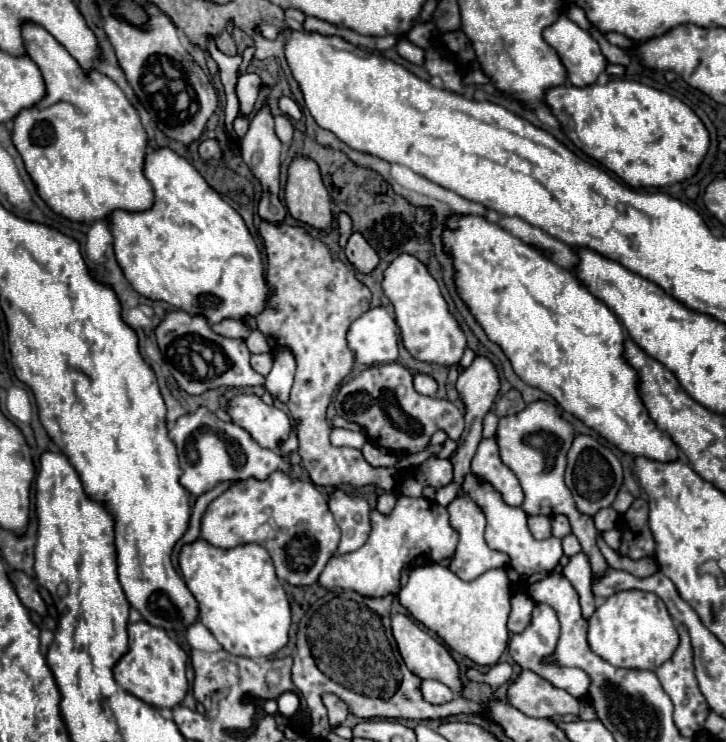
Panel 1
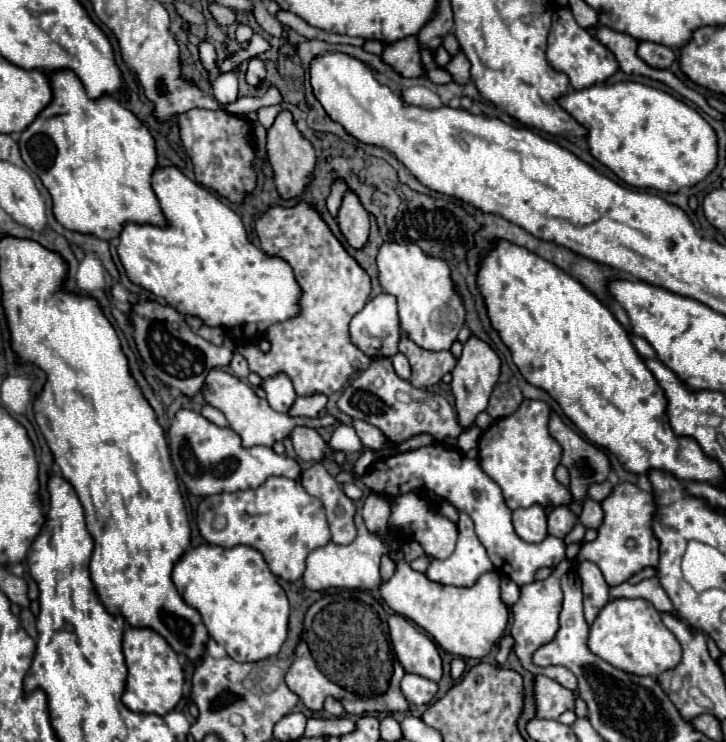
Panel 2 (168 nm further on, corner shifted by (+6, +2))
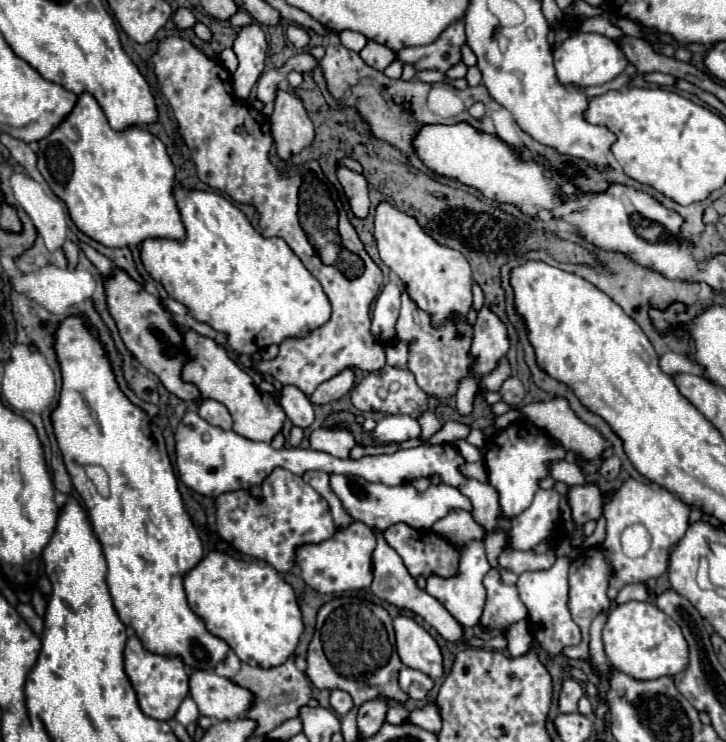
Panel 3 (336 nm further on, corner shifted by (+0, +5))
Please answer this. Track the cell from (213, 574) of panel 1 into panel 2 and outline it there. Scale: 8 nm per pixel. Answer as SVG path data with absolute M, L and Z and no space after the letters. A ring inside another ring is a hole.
M195 546L175 564L173 582L183 600L201 614L209 636L225 646L235 662L257 662L281 650L287 638L289 602L259 550L251 546Z

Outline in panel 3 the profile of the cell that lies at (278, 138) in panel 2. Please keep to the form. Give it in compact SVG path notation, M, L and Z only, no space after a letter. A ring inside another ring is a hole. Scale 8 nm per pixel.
M277 89L275 109L269 117L271 133L277 143L277 155L281 159L289 159L291 155L299 153L303 147L311 145L315 137L313 123L301 103L291 91Z

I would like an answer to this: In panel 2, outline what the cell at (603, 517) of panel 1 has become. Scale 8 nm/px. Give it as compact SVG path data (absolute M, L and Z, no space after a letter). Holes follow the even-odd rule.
M587 498L583 502L583 512L579 516L579 522L585 526L585 528L599 528L603 524L603 508L599 502Z

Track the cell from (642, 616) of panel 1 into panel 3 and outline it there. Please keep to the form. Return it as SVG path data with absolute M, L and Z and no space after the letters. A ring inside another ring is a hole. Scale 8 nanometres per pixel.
M629 601L611 609L603 627L603 643L609 663L633 679L673 677L689 665L689 649L681 629L651 601Z

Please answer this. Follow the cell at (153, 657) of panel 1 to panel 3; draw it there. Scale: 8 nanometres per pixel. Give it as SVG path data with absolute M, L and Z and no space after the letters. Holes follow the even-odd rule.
M137 635L127 639L125 653L123 653L123 665L125 673L137 693L139 707L145 715L159 719L159 721L169 721L175 717L179 705L183 699L189 695L189 675L185 671L185 665L179 657L165 657L165 655L155 655L143 647Z

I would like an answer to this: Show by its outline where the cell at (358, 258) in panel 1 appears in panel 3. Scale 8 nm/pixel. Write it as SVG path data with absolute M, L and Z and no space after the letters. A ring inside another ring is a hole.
M337 165L337 177L345 189L345 195L351 203L351 209L357 217L367 217L369 213L369 197L367 197L367 181L363 175L343 167L343 165Z

